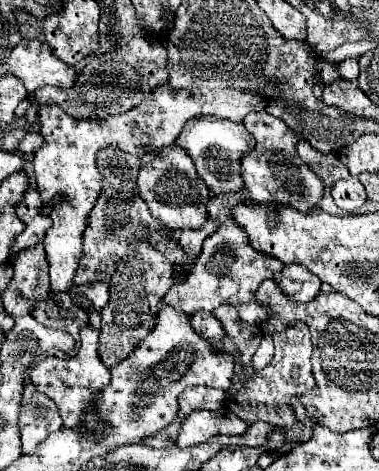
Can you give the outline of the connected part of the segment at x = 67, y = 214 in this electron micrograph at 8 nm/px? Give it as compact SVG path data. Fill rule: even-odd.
M169 84L153 88L141 104L133 106L131 110L119 116L107 116L107 118L93 116L87 120L75 120L59 106L41 106L39 132L43 136L43 144L33 158L35 178L39 182L39 192L43 202L49 202L59 196L63 198L63 202L57 204L49 214L53 220L53 226L49 228L49 234L45 234L45 240L43 240L43 250L49 262L51 292L53 294L67 292L75 276L75 270L79 266L87 218L102 190L102 177L95 166L97 162L95 154L101 148L119 146L121 150L141 158L149 150L159 150L175 142L175 138L183 128L183 126L177 126L177 120L187 122L199 116L215 116L231 122L243 122L243 118L249 112L261 112L265 110L265 106L267 106L267 100L259 92L241 92L241 90L225 88L225 90L215 90L207 94L201 94L201 92L191 94L189 90L175 90Z

